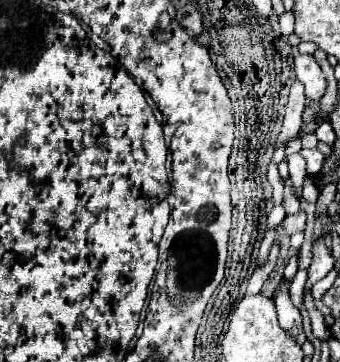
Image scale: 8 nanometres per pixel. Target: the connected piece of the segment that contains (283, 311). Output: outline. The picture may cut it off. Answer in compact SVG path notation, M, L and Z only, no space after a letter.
M282 281L278 285L278 291L274 295L274 303L276 303L280 327L284 331L288 331L302 345L306 341L306 335L302 329L302 315L300 315L300 309L294 307L294 303L290 299L290 283L288 281Z

